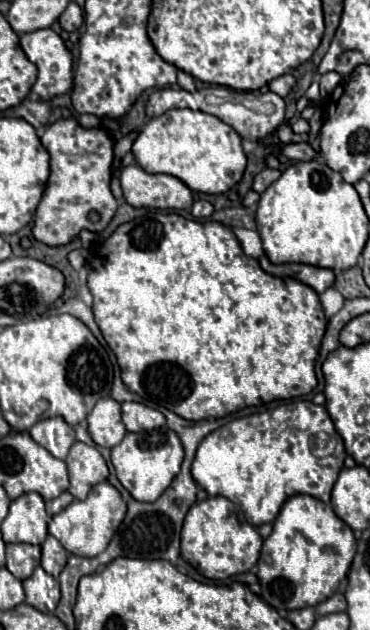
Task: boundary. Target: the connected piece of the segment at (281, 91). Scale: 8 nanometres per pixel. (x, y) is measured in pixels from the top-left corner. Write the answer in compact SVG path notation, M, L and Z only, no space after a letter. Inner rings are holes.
M282 75L282 77L276 77L274 81L270 81L268 89L278 93L280 97L286 97L290 93L290 89L294 87L294 83L296 83L296 79L292 75Z

